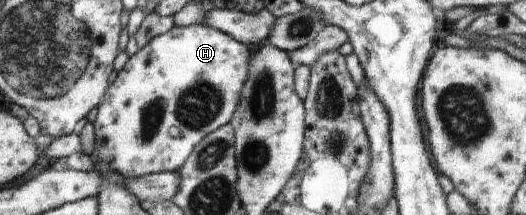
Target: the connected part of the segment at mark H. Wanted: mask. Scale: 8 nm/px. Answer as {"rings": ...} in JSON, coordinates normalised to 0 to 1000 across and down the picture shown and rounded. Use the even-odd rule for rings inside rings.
{"rings":[[[371,112],[371,121],[354,121],[344,130],[331,121],[321,149],[312,149],[297,167],[279,214],[266,223],[259,251],[247,260],[247,279],[234,307],[234,326],[224,335],[219,381],[203,414],[202,451],[183,512],[181,540],[175,549],[175,577],[181,600],[181,688],[179,744],[207,763],[219,800],[226,800],[238,833],[253,833],[270,814],[302,805],[302,800],[335,800],[354,763],[356,735],[363,726],[376,684],[378,660],[386,656],[399,614],[420,595],[437,567],[445,540],[447,507],[452,502],[452,474],[460,456],[460,419],[466,409],[470,358],[473,353],[477,242],[462,200],[451,195],[443,167],[428,158],[420,140],[401,130],[394,116]]]}

